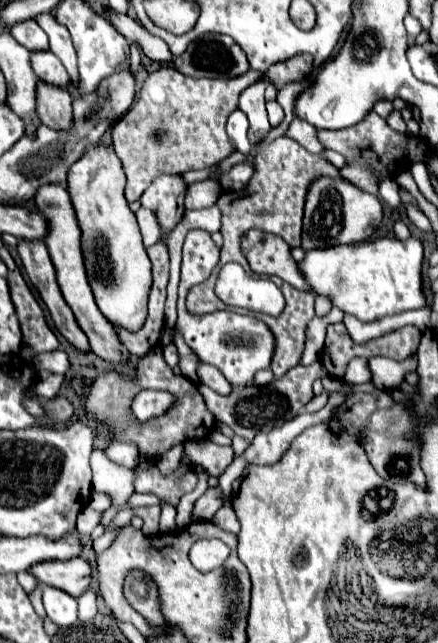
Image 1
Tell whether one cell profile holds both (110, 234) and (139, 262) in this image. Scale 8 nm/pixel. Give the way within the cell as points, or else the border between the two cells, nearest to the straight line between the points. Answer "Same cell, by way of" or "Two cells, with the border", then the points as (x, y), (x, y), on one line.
Same cell, by way of (122, 252)

